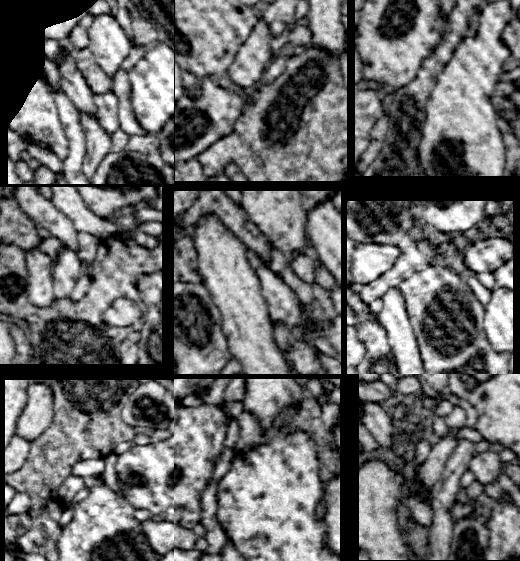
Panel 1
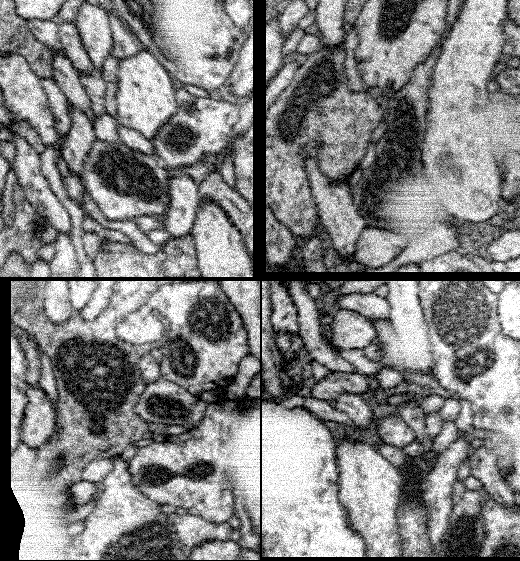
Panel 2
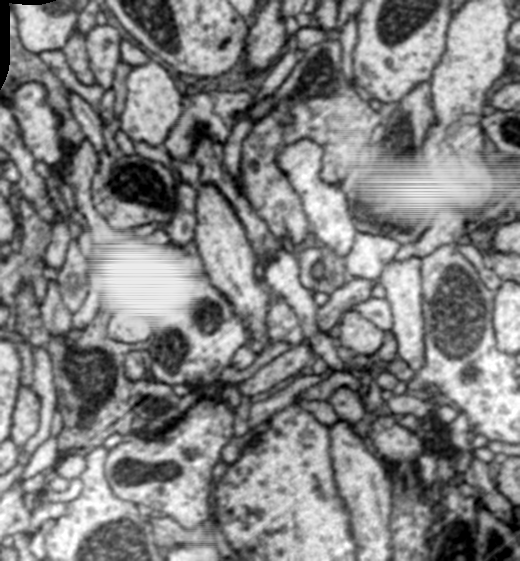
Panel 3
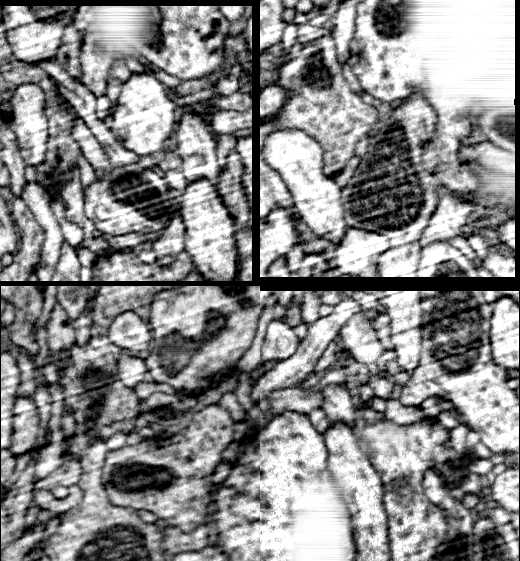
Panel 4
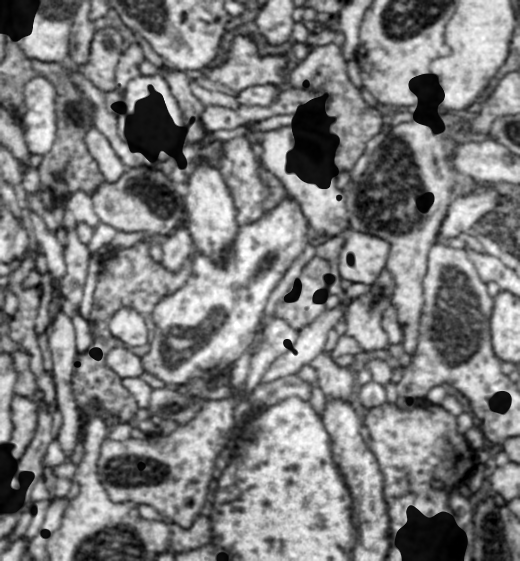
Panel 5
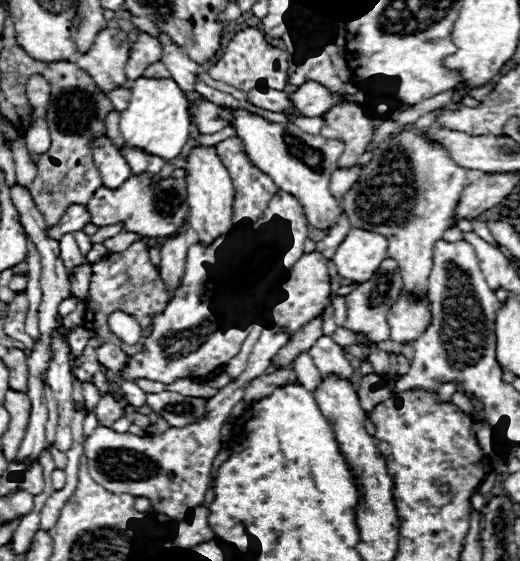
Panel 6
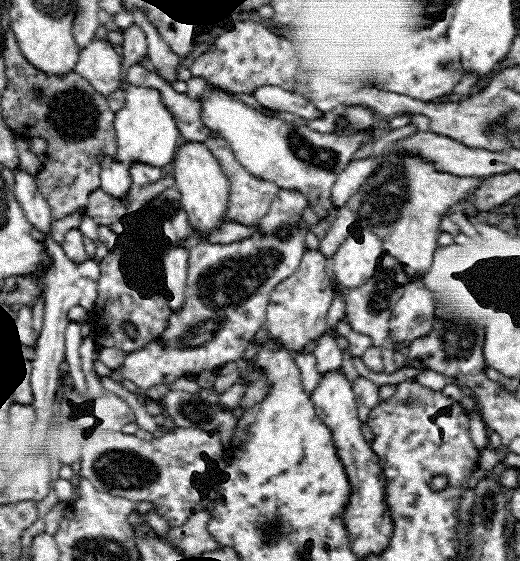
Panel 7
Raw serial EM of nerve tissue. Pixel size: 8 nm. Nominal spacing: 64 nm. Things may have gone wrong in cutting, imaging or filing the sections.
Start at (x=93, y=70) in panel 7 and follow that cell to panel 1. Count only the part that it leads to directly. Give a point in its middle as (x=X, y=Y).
(x=108, y=42)

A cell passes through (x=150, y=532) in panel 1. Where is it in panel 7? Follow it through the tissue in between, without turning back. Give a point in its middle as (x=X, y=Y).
(x=192, y=540)

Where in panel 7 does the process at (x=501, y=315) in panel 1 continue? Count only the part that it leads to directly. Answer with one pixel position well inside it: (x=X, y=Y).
(x=506, y=339)

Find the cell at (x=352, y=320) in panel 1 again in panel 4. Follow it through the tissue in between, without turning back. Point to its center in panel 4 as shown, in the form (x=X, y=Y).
(x=382, y=323)

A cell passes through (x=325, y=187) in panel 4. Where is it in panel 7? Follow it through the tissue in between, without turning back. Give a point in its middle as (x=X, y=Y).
(x=297, y=158)

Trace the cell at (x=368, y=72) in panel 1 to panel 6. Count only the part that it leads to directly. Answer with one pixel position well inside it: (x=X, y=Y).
(x=397, y=37)

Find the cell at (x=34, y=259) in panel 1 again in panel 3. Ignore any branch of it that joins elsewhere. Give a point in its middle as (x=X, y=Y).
(x=55, y=317)

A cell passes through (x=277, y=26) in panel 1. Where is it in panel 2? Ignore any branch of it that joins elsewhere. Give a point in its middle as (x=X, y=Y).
(x=294, y=14)

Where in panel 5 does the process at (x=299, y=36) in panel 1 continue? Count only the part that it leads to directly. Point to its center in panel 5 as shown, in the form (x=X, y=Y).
(x=328, y=36)

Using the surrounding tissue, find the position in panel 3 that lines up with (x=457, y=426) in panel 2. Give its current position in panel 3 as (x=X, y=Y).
(x=451, y=434)

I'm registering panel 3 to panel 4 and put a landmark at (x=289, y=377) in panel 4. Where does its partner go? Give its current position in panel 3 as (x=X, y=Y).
(x=291, y=367)

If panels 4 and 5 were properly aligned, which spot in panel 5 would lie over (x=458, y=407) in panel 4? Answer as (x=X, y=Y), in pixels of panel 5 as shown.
(x=460, y=397)

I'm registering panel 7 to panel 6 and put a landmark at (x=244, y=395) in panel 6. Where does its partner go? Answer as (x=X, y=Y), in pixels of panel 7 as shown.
(x=248, y=397)

